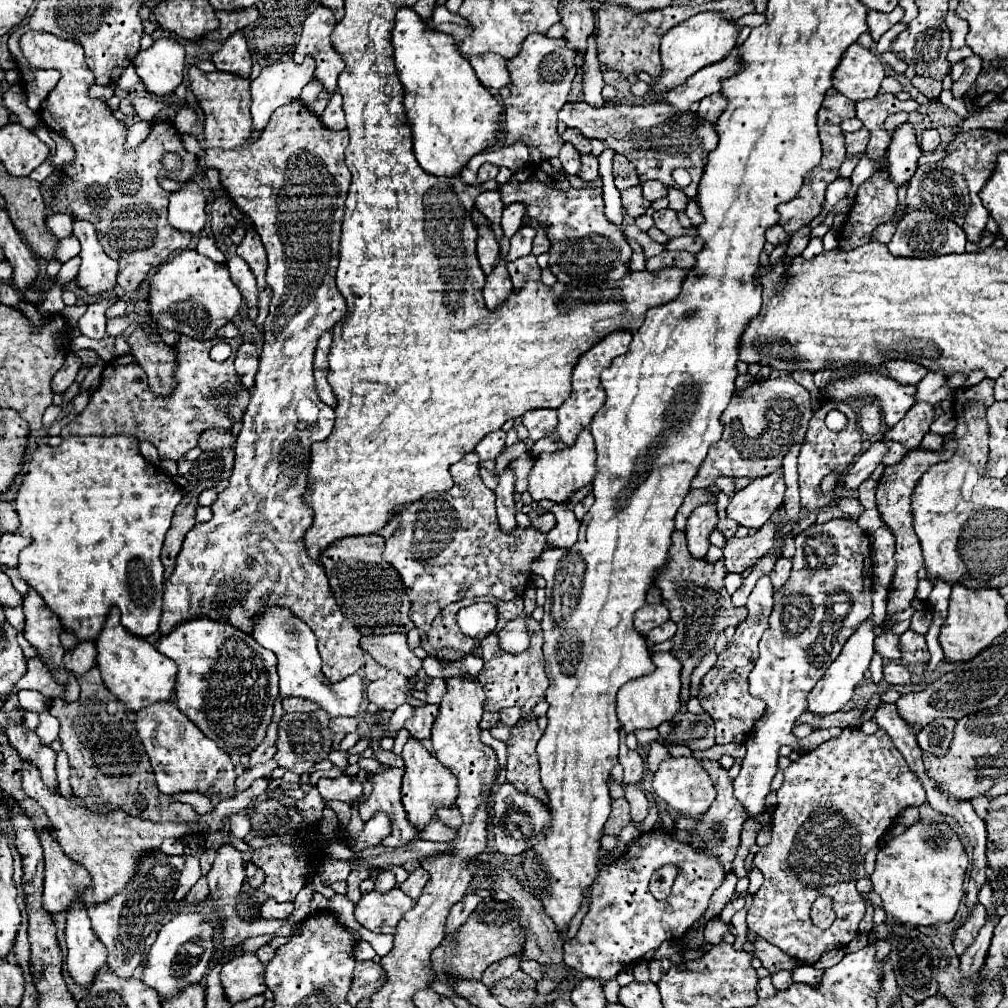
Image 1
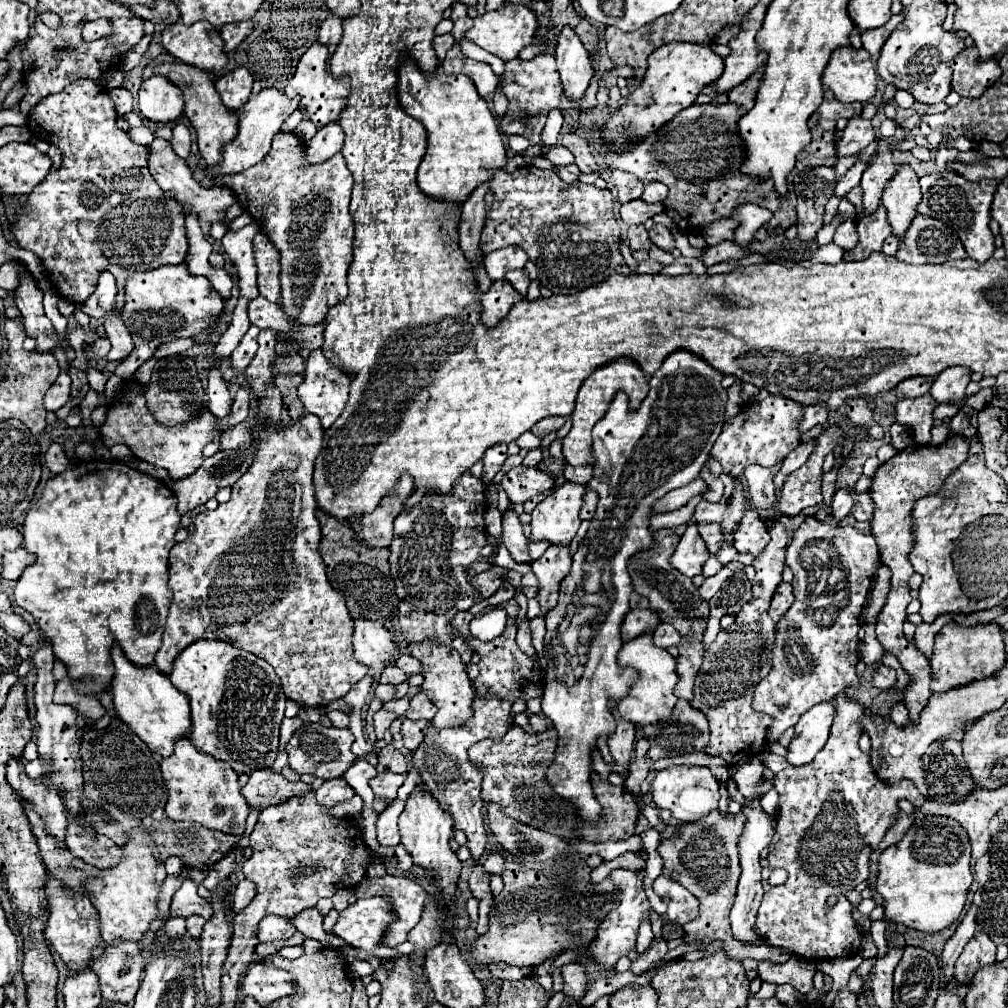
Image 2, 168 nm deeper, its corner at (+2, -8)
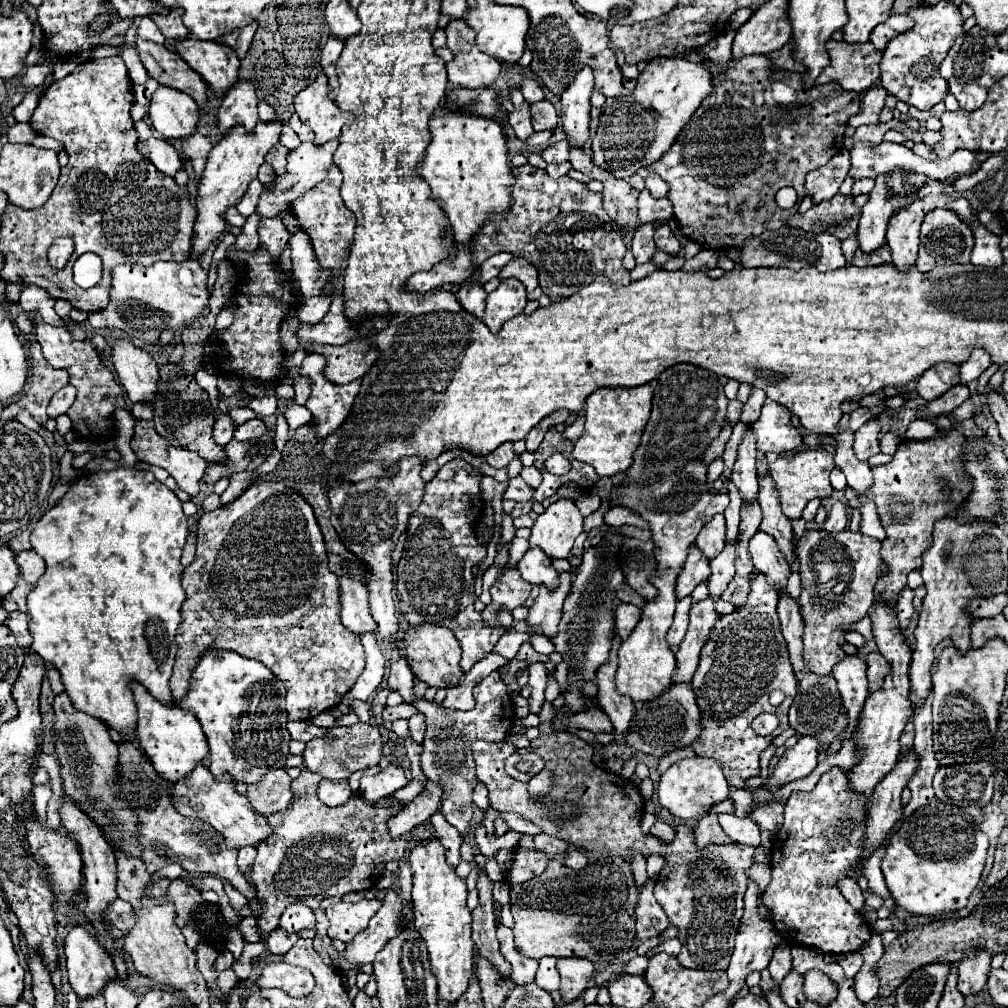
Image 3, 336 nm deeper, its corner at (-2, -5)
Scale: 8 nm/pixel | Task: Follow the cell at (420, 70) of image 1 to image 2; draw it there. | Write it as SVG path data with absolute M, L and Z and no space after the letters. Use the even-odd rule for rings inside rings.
M405 60L399 68L399 102L427 128L429 146L417 172L417 184L431 200L463 204L479 184L493 178L495 170L507 166L497 120L467 76L445 76L443 72L425 76L411 60Z

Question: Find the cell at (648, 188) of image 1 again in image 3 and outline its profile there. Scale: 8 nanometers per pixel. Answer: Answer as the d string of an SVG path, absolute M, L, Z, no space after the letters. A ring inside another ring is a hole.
M649 173L647 175L647 181L645 181L645 185L647 185L647 189L651 191L651 195L655 197L655 199L661 199L661 197L665 197L667 195L667 183L657 175L657 173Z

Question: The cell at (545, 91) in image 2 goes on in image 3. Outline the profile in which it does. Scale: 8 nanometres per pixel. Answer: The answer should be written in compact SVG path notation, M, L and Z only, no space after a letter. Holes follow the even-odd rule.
M531 71L523 73L521 91L523 91L523 97L525 97L525 101L527 101L529 105L533 105L533 103L537 103L537 101L545 101L545 91L543 91L543 87L537 83L537 77L535 77Z

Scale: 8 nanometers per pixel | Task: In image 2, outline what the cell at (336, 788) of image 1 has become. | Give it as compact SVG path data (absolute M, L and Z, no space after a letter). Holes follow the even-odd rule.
M333 778L333 780L323 782L315 790L315 794L317 794L317 802L323 804L323 806L327 806L327 808L331 808L331 806L335 806L339 802L345 802L345 800L349 800L349 798L355 796L353 788L343 778Z

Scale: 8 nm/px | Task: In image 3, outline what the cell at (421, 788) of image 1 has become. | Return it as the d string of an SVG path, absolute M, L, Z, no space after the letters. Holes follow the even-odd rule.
M437 837L419 841L409 853L409 865L413 869L413 925L429 949L431 969L439 983L439 997L455 1003L465 993L473 973L471 911L467 907L465 879L447 863L445 847Z

